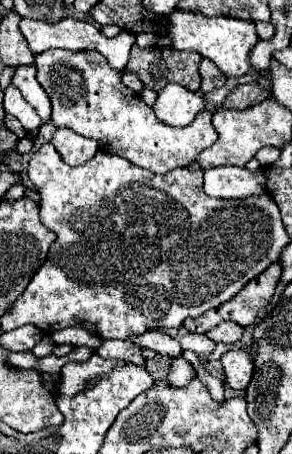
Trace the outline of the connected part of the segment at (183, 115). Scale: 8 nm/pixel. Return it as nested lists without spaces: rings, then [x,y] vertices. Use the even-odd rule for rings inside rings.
[[[168,83],[154,103],[156,117],[174,127],[184,127],[194,121],[194,117],[204,109],[204,101],[198,93],[188,91],[178,83]]]

